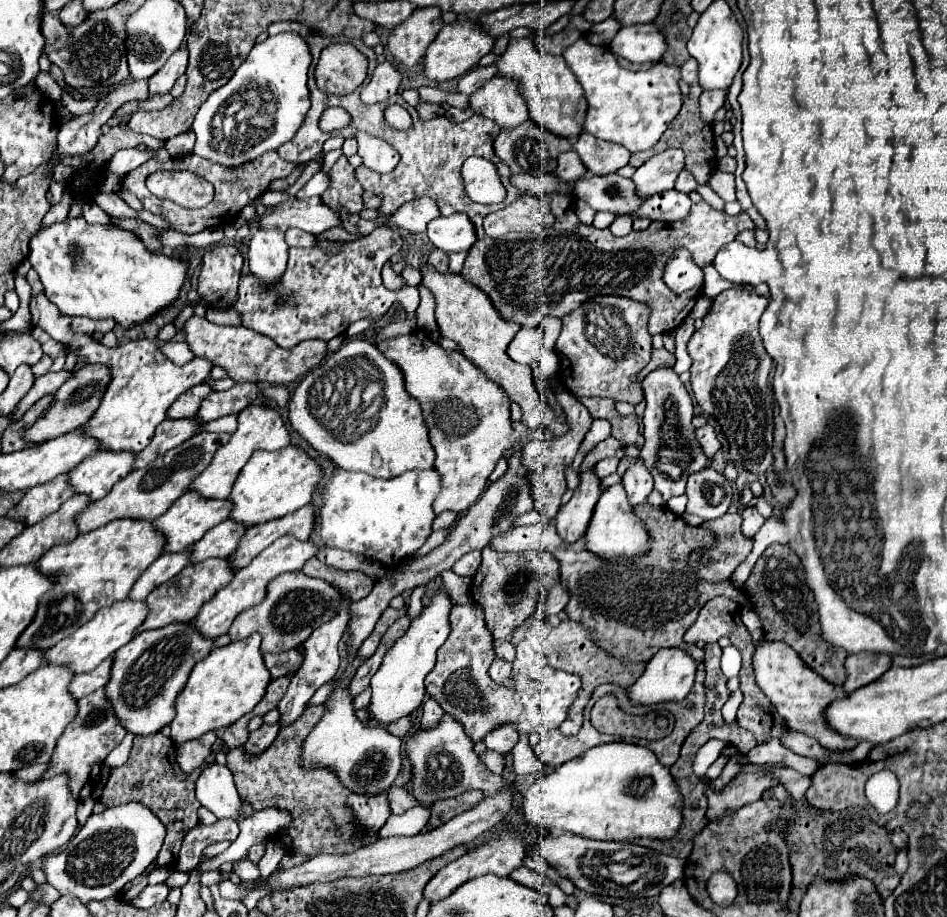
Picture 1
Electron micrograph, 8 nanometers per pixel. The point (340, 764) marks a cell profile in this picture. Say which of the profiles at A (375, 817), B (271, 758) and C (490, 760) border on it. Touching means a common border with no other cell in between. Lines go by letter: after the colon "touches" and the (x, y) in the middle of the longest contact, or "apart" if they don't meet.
A: touches (369, 792)
B: touches (321, 766)
C: apart

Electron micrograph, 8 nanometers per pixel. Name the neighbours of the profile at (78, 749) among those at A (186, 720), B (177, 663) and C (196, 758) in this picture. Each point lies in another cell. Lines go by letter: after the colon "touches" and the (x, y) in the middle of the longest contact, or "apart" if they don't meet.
A: apart
B: touches (114, 710)
C: apart

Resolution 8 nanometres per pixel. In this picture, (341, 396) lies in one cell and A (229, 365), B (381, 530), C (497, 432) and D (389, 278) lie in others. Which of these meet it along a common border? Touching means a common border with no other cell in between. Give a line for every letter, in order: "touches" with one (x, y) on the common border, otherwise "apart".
A: touches (313, 368)
B: touches (380, 477)
C: touches (412, 396)
D: apart

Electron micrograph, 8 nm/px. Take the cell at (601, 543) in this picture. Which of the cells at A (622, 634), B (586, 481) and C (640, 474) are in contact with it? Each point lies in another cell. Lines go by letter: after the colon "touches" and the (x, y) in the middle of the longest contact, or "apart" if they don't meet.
A: touches (622, 556)
B: touches (593, 512)
C: touches (627, 495)

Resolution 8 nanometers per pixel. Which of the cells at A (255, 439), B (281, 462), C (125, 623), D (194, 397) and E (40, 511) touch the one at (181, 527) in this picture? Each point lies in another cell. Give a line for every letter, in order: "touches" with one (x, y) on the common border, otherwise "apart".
A: touches (207, 496)
B: touches (232, 507)
C: apart
D: apart
E: apart

